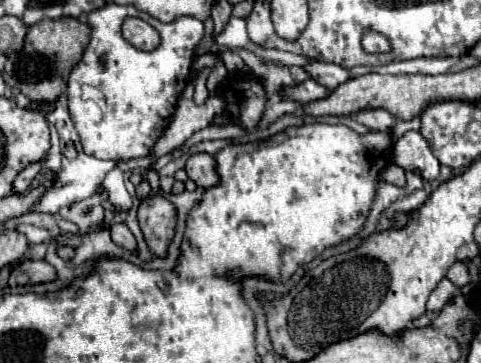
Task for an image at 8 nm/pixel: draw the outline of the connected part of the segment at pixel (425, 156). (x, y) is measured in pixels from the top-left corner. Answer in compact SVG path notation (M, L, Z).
M408 131L402 135L396 141L392 155L396 165L400 165L404 171L418 173L426 181L434 181L440 173L438 159L432 155L430 145L418 131Z

